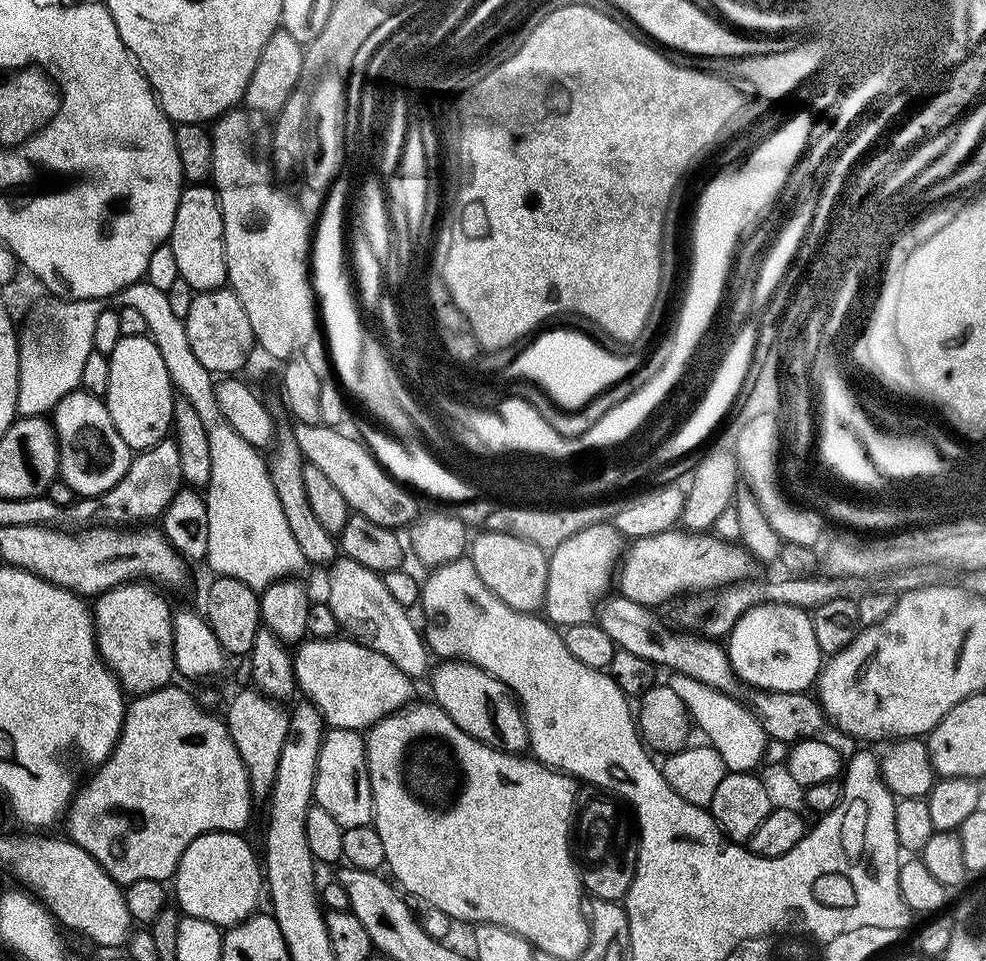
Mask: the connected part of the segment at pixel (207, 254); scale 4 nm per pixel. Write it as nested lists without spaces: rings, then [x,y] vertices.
[[[196,182],[181,191],[170,243],[174,259],[178,261],[178,274],[192,289],[196,292],[209,292],[225,287],[228,267],[224,253],[224,219],[215,187]]]

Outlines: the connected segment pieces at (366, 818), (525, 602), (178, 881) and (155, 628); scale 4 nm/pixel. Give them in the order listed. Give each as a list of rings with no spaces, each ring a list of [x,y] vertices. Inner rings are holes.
[[[332,728],[323,737],[320,756],[316,759],[316,781],[312,795],[315,807],[326,810],[326,814],[330,814],[340,828],[367,828],[372,824],[368,759],[364,753],[364,736],[359,731]]]
[[[481,531],[481,536],[471,541],[470,567],[477,581],[484,584],[489,593],[501,604],[506,604],[515,612],[532,614],[543,605],[548,595],[549,553],[517,536],[501,532]]]
[[[207,832],[186,846],[174,877],[174,900],[184,916],[235,926],[257,911],[260,896],[262,900],[262,864],[257,849],[255,852],[244,838],[238,832]]]
[[[148,582],[123,583],[101,593],[94,600],[94,627],[101,657],[125,681],[128,679],[130,683],[137,684],[140,690],[171,685],[176,672],[175,654],[172,652],[174,612],[151,587],[153,585]]]

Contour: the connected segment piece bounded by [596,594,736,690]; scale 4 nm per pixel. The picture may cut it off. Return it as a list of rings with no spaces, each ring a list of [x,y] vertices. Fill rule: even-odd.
[[[619,594],[602,600],[596,608],[596,622],[621,651],[646,658],[652,664],[672,669],[673,673],[694,678],[712,688],[731,689],[735,675],[729,666],[725,647],[713,639],[688,632],[668,632],[660,630],[660,622],[651,607],[626,599]]]

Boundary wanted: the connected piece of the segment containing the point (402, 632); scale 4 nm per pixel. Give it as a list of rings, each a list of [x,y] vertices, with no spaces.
[[[346,555],[337,557],[328,570],[328,605],[341,627],[351,627],[351,633],[360,644],[390,658],[390,662],[406,673],[409,679],[418,680],[423,673],[425,675],[430,668],[430,652],[423,633],[416,628],[409,616],[411,613],[391,597],[383,577]]]

